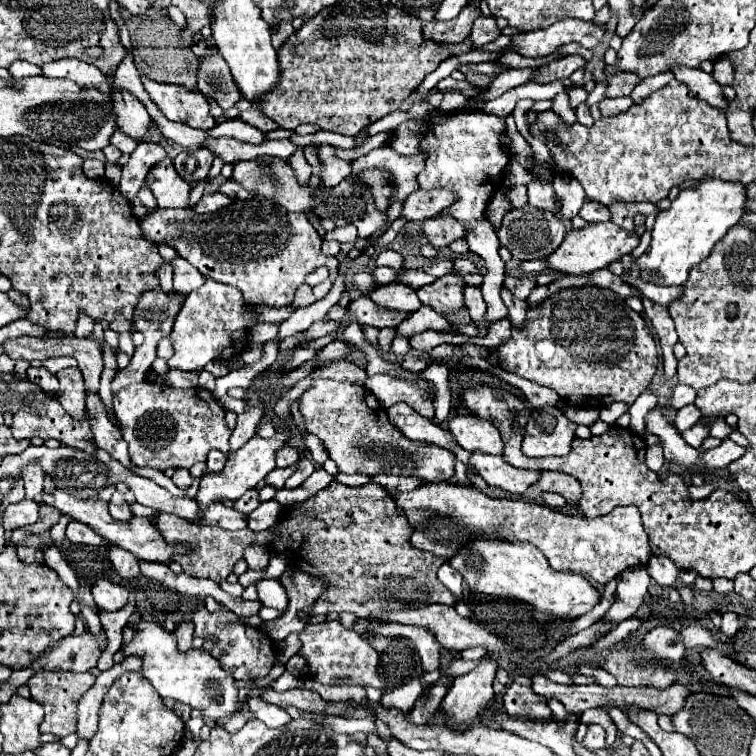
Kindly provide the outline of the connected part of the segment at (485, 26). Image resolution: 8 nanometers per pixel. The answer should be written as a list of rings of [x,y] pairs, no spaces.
[[[479,16],[473,24],[473,32],[471,32],[471,48],[483,48],[485,44],[493,42],[499,36],[499,28],[495,26],[495,18],[493,16]]]

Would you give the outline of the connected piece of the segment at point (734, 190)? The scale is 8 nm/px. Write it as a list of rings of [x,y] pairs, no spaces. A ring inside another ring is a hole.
[[[717,178],[699,180],[699,188],[685,188],[671,202],[671,206],[659,212],[653,228],[653,238],[645,254],[637,260],[641,268],[641,278],[651,280],[659,286],[685,284],[689,276],[689,268],[699,264],[703,258],[711,254],[711,248],[723,238],[723,234],[739,222],[745,214],[747,192],[743,184],[723,182]],[[657,270],[659,278],[653,278],[649,272]]]

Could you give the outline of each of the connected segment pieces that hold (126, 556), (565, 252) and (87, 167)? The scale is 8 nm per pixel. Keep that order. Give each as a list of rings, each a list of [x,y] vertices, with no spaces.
[[[111,544],[109,546],[109,560],[123,580],[139,576],[139,558],[133,556],[131,552],[127,552],[125,548],[119,548],[117,544]]]
[[[601,222],[601,224],[587,224],[581,230],[571,230],[563,244],[547,258],[553,270],[563,274],[587,274],[601,268],[607,268],[611,262],[619,260],[625,254],[631,254],[639,244],[639,234],[629,234],[623,228],[619,228],[613,222]]]
[[[85,159],[81,165],[84,174],[91,179],[102,179],[105,174],[105,163],[94,160]]]

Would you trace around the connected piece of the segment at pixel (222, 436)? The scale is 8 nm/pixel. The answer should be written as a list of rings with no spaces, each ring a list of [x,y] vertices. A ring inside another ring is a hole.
[[[143,380],[139,384],[131,384],[131,386],[121,388],[113,396],[113,408],[117,410],[117,418],[121,422],[121,434],[123,434],[125,442],[129,444],[131,462],[135,466],[149,466],[155,470],[191,468],[195,462],[205,462],[211,448],[221,450],[223,454],[227,454],[227,448],[231,448],[229,446],[231,430],[225,424],[225,410],[213,398],[213,394],[201,386],[181,390],[181,388]]]

